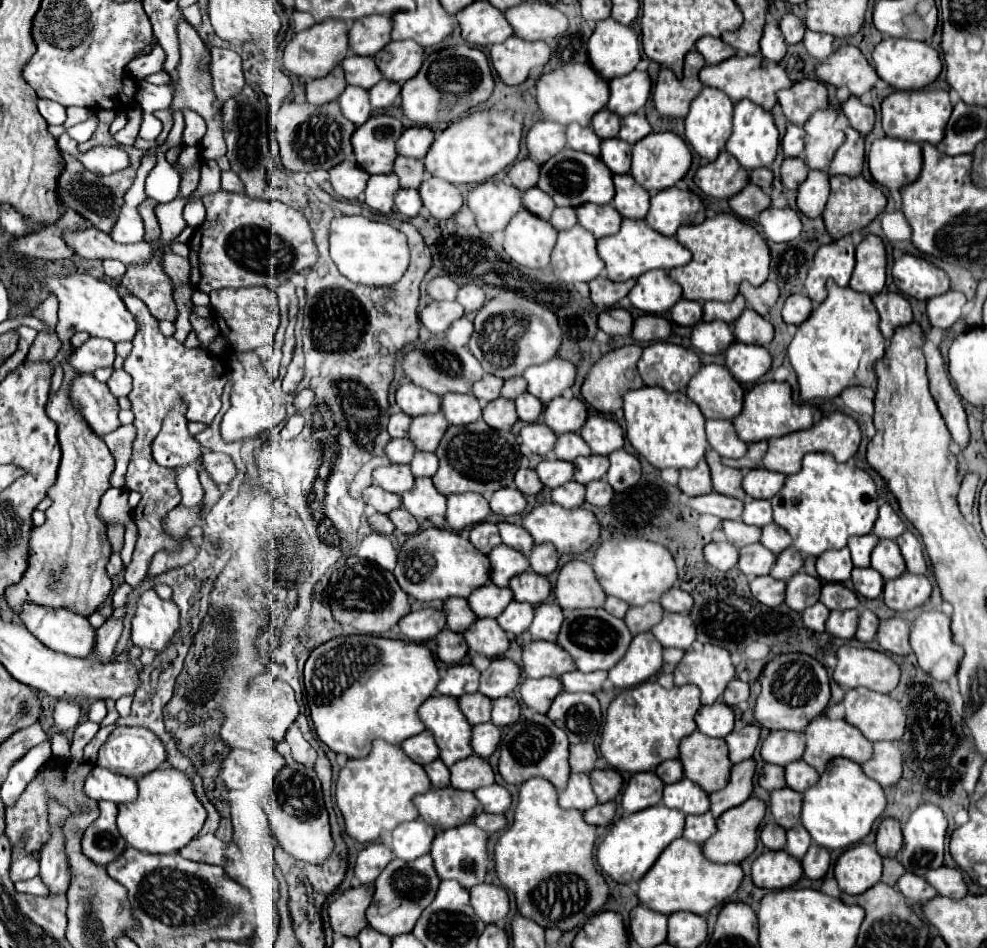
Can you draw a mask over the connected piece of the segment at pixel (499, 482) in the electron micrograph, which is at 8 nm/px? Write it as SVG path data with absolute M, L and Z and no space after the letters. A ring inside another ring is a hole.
M485 421L449 427L435 455L439 457L439 471L433 475L433 483L443 495L473 491L489 497L497 489L513 485L513 475L521 461L517 437L511 431L497 431L489 427Z

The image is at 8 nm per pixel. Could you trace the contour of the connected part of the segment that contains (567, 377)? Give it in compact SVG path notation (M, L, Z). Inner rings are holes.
M553 357L543 365L529 367L523 373L523 377L529 383L527 391L537 399L541 399L543 405L563 395L563 391L575 383L575 375L577 375L577 367L561 357Z

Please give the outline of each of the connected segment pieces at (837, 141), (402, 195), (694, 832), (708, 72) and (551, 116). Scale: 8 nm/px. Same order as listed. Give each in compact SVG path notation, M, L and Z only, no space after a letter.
M829 105L823 111L815 111L805 127L805 163L809 169L827 169L835 151L845 141L845 133L835 129L837 109Z
M399 189L395 193L395 207L397 207L397 213L401 213L407 219L417 217L423 207L419 191L417 189Z
M711 811L703 813L703 815L687 815L687 823L685 823L685 833L683 837L703 845L713 833L717 831L717 823Z
M735 55L735 57L727 59L727 61L723 61L723 63L705 65L701 69L701 73L699 73L699 79L707 87L715 87L715 89L721 89L723 93L727 93L733 103L737 103L741 99L751 99L755 105L763 107L765 111L771 111L773 105L777 103L775 93L779 89L787 89L789 85L793 85L791 79L787 77L785 69L779 63L771 63L769 59L763 59L761 55L757 55L757 57Z
M567 63L551 73L545 73L537 81L537 103L543 119L561 125L579 123L589 125L593 115L607 105L609 83L589 63Z

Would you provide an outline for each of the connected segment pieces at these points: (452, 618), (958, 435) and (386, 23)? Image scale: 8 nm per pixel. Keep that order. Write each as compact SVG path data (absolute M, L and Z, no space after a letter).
M463 597L447 599L445 601L445 615L447 615L447 627L455 633L465 633L471 627L471 623L477 621L467 599L463 599Z
M925 343L923 353L927 359L927 377L929 377L931 395L937 401L937 407L945 419L945 425L951 431L953 441L959 445L959 449L965 449L969 445L969 429L967 429L967 415L963 409L963 401L959 399L959 393L953 389L949 381L945 361L939 349L933 343Z
M385 15L357 19L349 31L349 49L355 55L375 55L391 41L391 29L391 19Z

